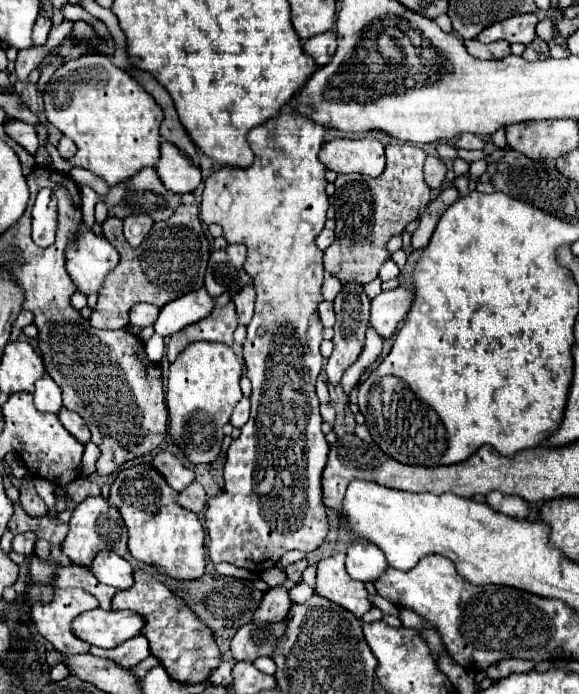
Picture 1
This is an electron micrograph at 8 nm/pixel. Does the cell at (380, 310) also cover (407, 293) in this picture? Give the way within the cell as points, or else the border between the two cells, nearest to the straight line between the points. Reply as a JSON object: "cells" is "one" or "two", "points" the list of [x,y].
{"cells":"one","points":[[394,305]]}

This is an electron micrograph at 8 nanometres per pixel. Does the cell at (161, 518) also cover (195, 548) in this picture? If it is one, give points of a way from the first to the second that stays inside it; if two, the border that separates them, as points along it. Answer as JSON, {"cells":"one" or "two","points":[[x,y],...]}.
{"cells":"one","points":[[176,543],[194,547]]}

